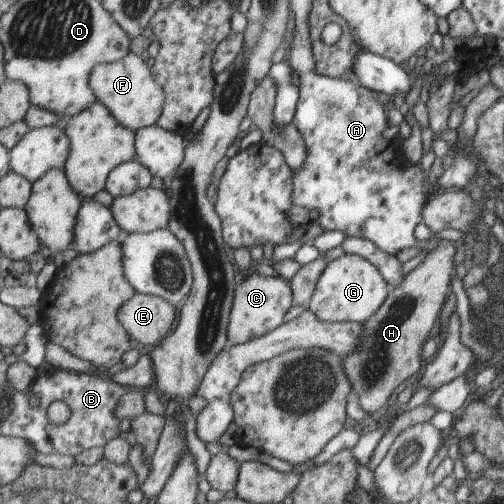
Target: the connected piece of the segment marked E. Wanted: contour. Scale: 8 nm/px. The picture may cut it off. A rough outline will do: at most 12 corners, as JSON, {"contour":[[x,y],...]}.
{"contour":[[135,293],[119,322],[142,350],[173,328],[166,299]]}

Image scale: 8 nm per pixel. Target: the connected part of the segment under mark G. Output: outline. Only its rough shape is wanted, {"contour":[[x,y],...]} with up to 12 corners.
{"contour":[[344,253],[323,267],[306,307],[320,321],[364,323],[383,277]]}

